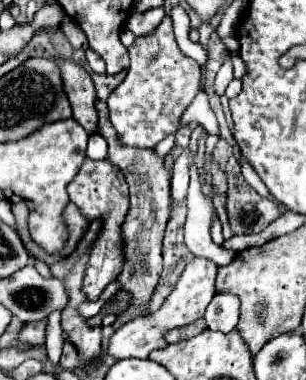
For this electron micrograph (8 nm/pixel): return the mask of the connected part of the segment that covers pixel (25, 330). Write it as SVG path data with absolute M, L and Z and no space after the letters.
M46 318L38 320L38 322L26 322L22 326L22 330L18 332L20 344L36 346L36 344L44 344L44 340L46 340Z

